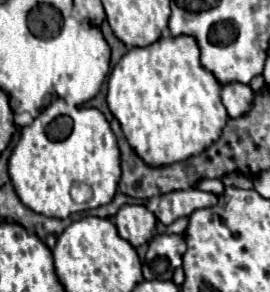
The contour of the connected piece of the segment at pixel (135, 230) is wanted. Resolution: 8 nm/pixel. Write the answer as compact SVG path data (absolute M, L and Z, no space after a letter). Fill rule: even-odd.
M122 205L120 211L114 215L114 223L120 237L126 239L130 245L138 247L150 241L156 217L144 205Z

